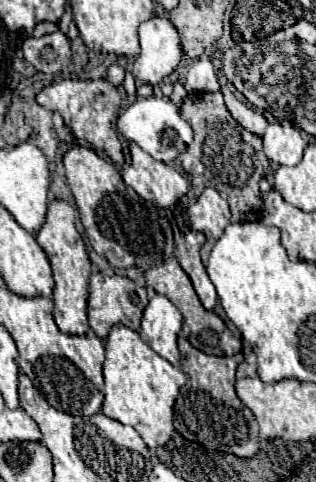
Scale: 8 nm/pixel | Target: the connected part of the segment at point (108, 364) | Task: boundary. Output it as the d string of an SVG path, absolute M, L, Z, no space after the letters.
M114 324L106 344L104 360L104 414L112 420L132 426L148 448L166 446L174 432L174 400L180 388L186 384L186 374L174 368L168 360L158 356L136 330L124 324Z

